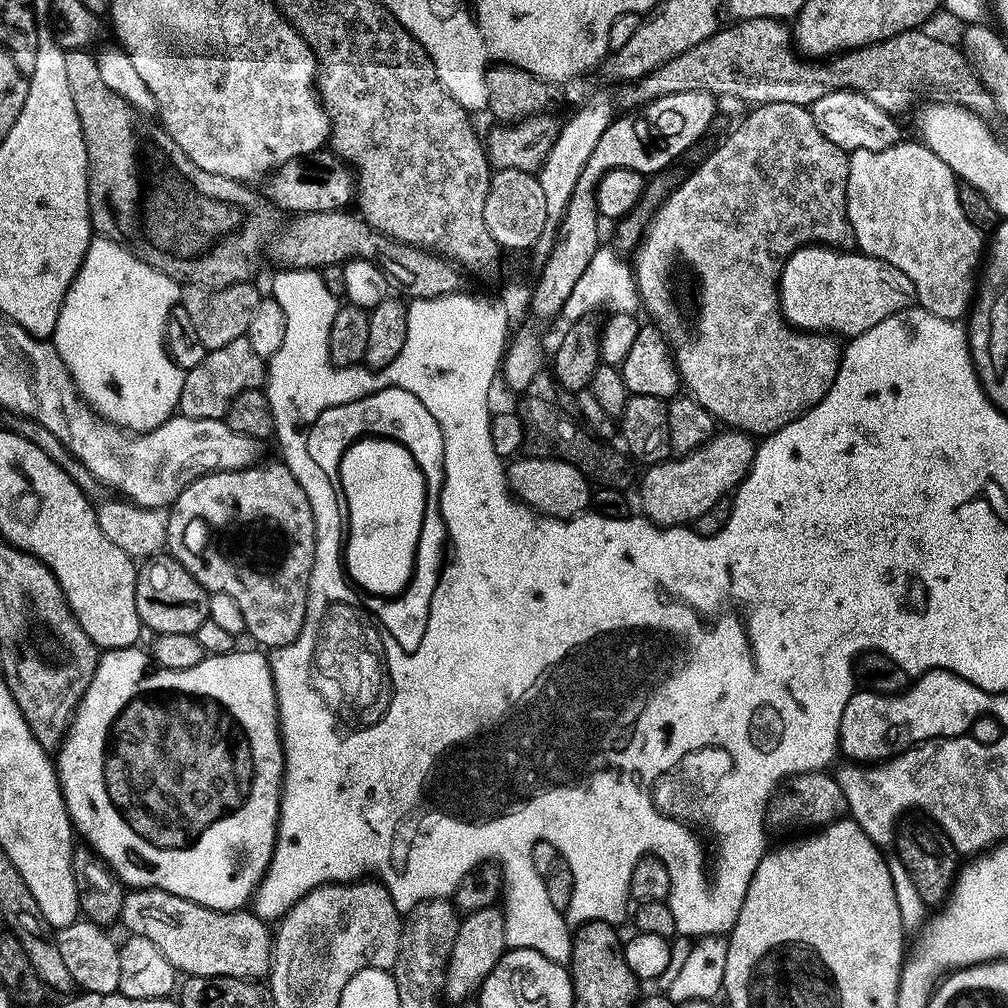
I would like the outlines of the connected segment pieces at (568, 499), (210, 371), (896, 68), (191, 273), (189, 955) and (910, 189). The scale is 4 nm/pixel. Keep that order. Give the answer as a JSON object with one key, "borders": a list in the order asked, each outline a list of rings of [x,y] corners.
{"borders":[[[[525,455],[523,457],[524,460],[520,459],[513,459],[506,468],[509,489],[513,497],[519,500],[520,503],[527,504],[534,512],[539,512],[545,516],[555,516],[557,518],[581,515],[589,507],[594,488],[582,469],[575,468],[570,462],[543,460],[537,456]]],[[[245,337],[234,338],[234,342],[226,342],[226,346],[218,346],[218,350],[205,351],[202,362],[185,371],[179,415],[186,418],[224,420],[227,417],[230,402],[234,402],[238,394],[251,388],[260,388],[265,380],[265,357],[254,354],[254,346],[250,346],[250,342]]],[[[763,16],[753,20],[742,20],[729,23],[729,28],[721,27],[710,38],[698,42],[690,50],[686,50],[658,66],[653,72],[646,74],[633,83],[624,92],[624,100],[628,106],[643,106],[649,100],[657,100],[666,94],[676,94],[686,90],[710,92],[717,98],[733,96],[736,100],[745,100],[748,106],[769,104],[770,102],[794,102],[811,106],[818,98],[831,92],[857,92],[870,98],[874,106],[893,114],[900,111],[916,96],[916,88],[925,88],[928,92],[937,92],[937,97],[945,101],[961,104],[982,117],[993,111],[990,94],[982,86],[982,82],[972,71],[963,51],[944,40],[935,40],[927,36],[924,30],[899,32],[888,40],[878,44],[865,44],[863,48],[853,48],[831,58],[805,58],[799,55],[794,47],[794,36],[783,19]]],[[[76,46],[71,50],[65,51],[64,57],[66,58],[66,78],[70,81],[70,98],[74,98],[74,110],[78,110],[78,122],[82,126],[82,134],[84,135],[84,141],[86,142],[86,154],[88,155],[88,205],[92,211],[92,227],[97,233],[105,240],[113,240],[115,244],[123,244],[128,251],[136,255],[139,260],[144,260],[152,268],[156,268],[159,272],[164,272],[168,277],[174,281],[179,282],[184,286],[199,286],[201,288],[227,288],[229,286],[235,286],[242,284],[253,279],[252,275],[260,268],[260,252],[262,256],[262,249],[265,247],[266,241],[277,231],[278,223],[276,224],[276,215],[278,215],[277,209],[269,202],[269,199],[262,195],[258,196],[252,186],[239,180],[231,180],[226,178],[222,174],[210,174],[210,170],[202,170],[202,166],[198,166],[194,162],[190,162],[190,158],[180,149],[170,137],[167,132],[164,131],[163,127],[157,126],[155,123],[144,124],[140,128],[141,117],[138,115],[135,108],[133,108],[130,102],[126,102],[126,98],[122,98],[118,94],[114,94],[114,90],[110,90],[110,86],[106,86],[106,82],[102,82],[102,74],[98,71],[96,65],[96,56],[86,53],[83,47]]],[[[137,888],[124,898],[119,923],[125,924],[131,935],[140,936],[155,946],[168,959],[177,973],[189,976],[233,976],[239,980],[259,981],[267,977],[272,963],[272,936],[270,928],[252,910],[219,912],[210,910],[198,902],[190,902],[181,896],[157,888]]],[[[901,142],[890,146],[886,150],[858,150],[849,155],[846,210],[848,211],[848,221],[852,227],[852,239],[855,247],[863,252],[865,256],[873,256],[890,266],[894,266],[898,270],[902,270],[902,274],[906,274],[906,278],[910,278],[914,282],[916,287],[916,304],[923,308],[924,311],[934,314],[943,320],[959,321],[961,319],[960,315],[964,311],[965,315],[973,303],[974,289],[978,284],[978,269],[982,264],[982,253],[986,248],[986,240],[982,233],[970,224],[970,220],[963,213],[962,205],[958,200],[958,177],[952,173],[950,166],[946,166],[946,162],[942,162],[942,158],[938,158],[938,154],[934,154],[923,142],[915,143],[907,144],[907,142]]]]}

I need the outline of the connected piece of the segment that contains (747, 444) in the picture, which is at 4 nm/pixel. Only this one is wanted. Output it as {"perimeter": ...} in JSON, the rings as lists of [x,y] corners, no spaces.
{"perimeter":[[[720,430],[702,446],[684,456],[645,467],[648,469],[640,480],[640,508],[644,511],[641,513],[653,524],[661,526],[691,525],[700,515],[740,487],[752,469],[757,447],[757,441],[747,432]]]}

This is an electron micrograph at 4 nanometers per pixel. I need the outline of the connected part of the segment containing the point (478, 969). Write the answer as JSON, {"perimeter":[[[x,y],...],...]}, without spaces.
{"perimeter":[[[493,906],[486,910],[467,913],[461,919],[460,929],[454,938],[454,946],[448,955],[448,967],[444,969],[444,986],[442,996],[445,1001],[460,1004],[477,995],[484,979],[498,966],[498,962],[507,952],[506,922],[504,913],[499,907]]]}

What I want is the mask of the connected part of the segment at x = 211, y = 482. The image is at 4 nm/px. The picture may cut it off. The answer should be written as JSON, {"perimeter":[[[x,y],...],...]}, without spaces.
{"perimeter":[[[257,462],[251,468],[239,468],[233,472],[212,472],[208,476],[198,478],[178,494],[176,501],[167,509],[168,525],[166,526],[166,552],[173,560],[177,560],[191,576],[193,576],[209,594],[230,594],[234,602],[238,602],[238,610],[242,610],[244,619],[244,632],[252,635],[260,645],[268,650],[284,648],[298,638],[306,618],[308,605],[308,587],[312,577],[312,567],[316,561],[316,523],[314,514],[310,510],[310,498],[306,498],[306,490],[298,486],[298,478],[288,469],[283,462],[277,464],[264,464]]]}

